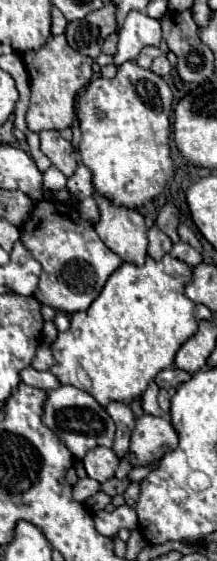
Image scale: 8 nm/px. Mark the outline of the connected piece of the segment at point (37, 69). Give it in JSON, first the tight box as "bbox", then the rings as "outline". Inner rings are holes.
{"bbox":[22,35,92,133],"outline":[[[52,35],[46,47],[38,51],[26,51],[22,55],[28,77],[30,77],[30,107],[26,113],[28,129],[38,133],[42,129],[58,129],[70,127],[76,119],[74,103],[80,89],[84,89],[90,83],[92,77],[92,57],[82,55],[80,51],[72,49],[66,41],[66,35]]]}

